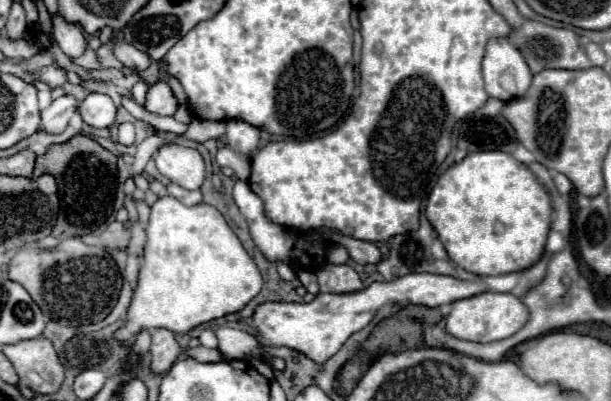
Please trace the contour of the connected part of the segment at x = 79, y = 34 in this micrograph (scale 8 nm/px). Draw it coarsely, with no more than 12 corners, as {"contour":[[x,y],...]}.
{"contour":[[52,18],[52,34],[70,58],[88,48],[84,30],[76,24]]}

